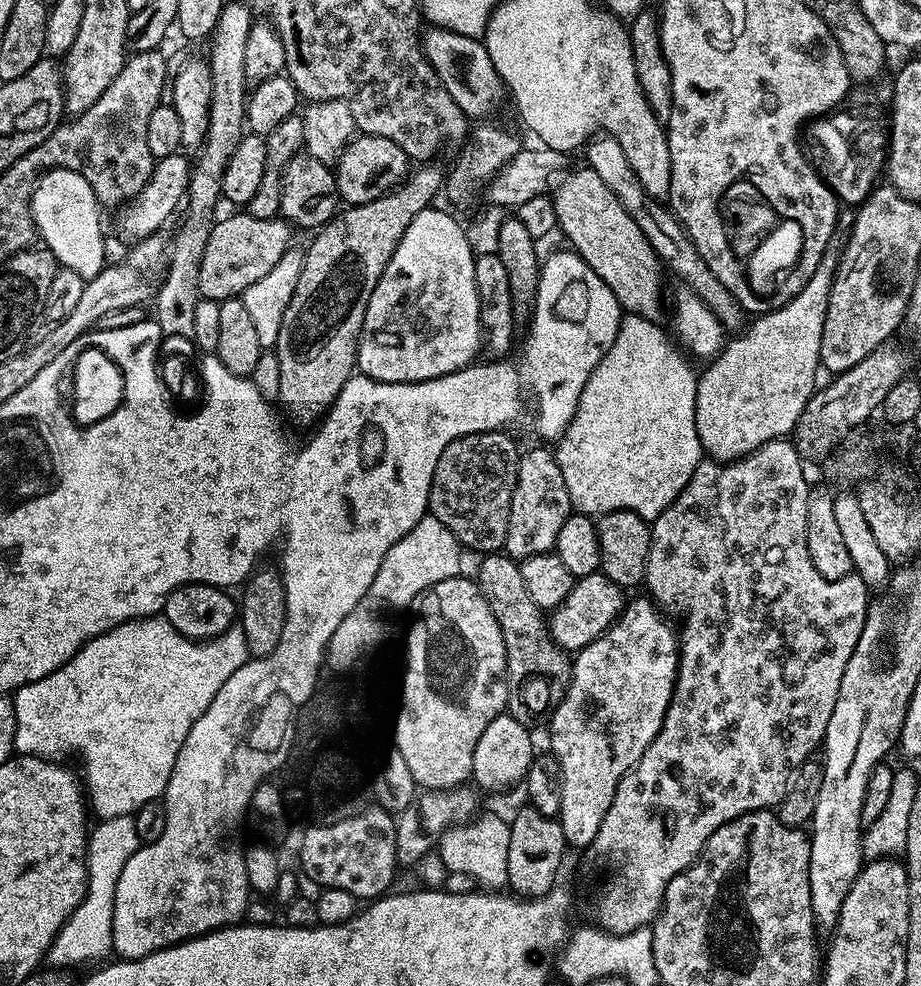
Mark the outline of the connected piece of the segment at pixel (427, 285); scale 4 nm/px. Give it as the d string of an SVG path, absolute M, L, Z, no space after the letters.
M430 206L406 226L406 234L398 242L390 262L386 262L386 270L382 270L382 278L378 278L378 286L374 286L374 294L370 294L370 302L366 306L366 318L364 328L360 331L360 341L356 347L356 367L365 376L384 382L422 382L430 378L445 376L456 372L460 368L467 368L477 359L476 351L482 348L482 333L480 330L480 299L478 298L478 286L474 282L474 266L476 256L467 244L465 225L459 224L448 212L439 212L436 206Z

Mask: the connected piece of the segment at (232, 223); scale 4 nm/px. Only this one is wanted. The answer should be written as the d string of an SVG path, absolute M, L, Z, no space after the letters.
M240 210L237 216L228 216L225 220L217 219L210 230L210 238L206 238L206 250L202 250L202 262L200 263L200 295L210 300L231 300L239 297L258 278L270 274L271 268L277 265L282 254L286 254L288 248L293 247L293 229L287 220L283 218L254 218L247 211Z

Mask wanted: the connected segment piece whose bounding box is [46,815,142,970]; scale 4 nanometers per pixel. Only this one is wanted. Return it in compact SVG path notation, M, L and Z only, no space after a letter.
M133 815L110 816L101 819L96 828L91 829L87 844L87 892L82 902L74 910L74 914L63 924L62 930L55 936L48 948L47 963L58 970L68 970L70 966L78 966L90 960L104 957L111 953L114 893L117 889L118 875L126 866L126 862L142 846L138 838L138 830Z

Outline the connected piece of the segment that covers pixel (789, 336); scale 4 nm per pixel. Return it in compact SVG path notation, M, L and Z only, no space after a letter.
M841 215L836 221L833 232L822 258L818 262L818 270L810 274L808 285L791 300L785 300L780 308L757 315L756 320L747 325L739 334L727 341L716 353L712 364L703 373L699 373L696 382L696 409L694 410L694 426L698 430L700 447L711 459L721 462L741 460L754 450L758 450L766 442L788 438L793 435L799 415L809 402L812 393L818 388L816 371L821 371L820 343L822 342L822 326L826 318L826 306L830 300L832 279L836 277L836 267L840 265L840 253L848 244L848 235L852 232L853 217Z

